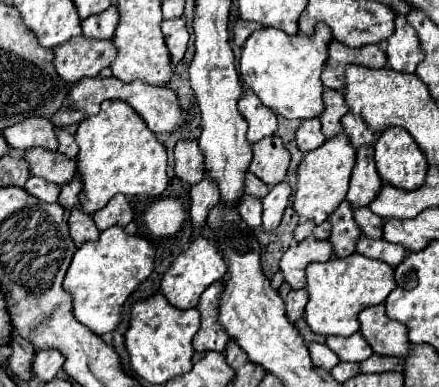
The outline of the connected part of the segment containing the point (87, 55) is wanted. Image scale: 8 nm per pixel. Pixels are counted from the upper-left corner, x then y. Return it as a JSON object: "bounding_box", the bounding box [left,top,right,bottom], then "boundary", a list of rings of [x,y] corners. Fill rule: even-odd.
{"bounding_box":[54,36,114,84],"boundary":[[[76,36],[54,48],[54,68],[58,76],[74,84],[80,78],[98,76],[98,72],[112,64],[114,60],[112,40],[92,40],[86,36]]]}

